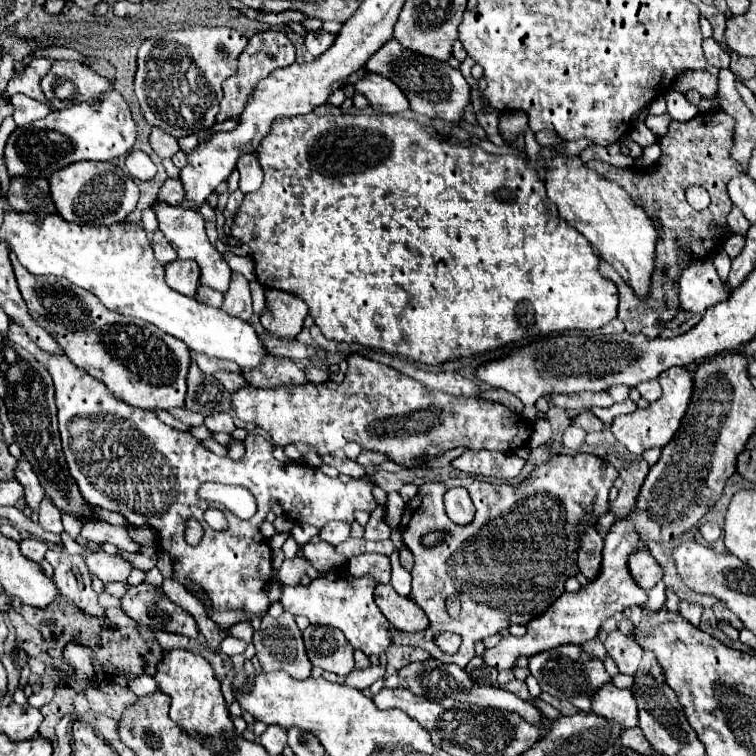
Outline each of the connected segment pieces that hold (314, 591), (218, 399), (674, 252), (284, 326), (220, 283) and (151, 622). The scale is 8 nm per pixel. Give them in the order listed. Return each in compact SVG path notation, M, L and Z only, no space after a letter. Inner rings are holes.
M339 567L329 573L323 573L309 587L283 585L277 573L273 573L273 583L281 591L281 605L287 613L305 615L313 625L331 625L331 627L341 629L349 645L353 649L363 651L367 657L373 657L373 655L379 657L391 645L389 643L391 623L385 619L385 615L373 601L373 589L377 585L373 577L369 575L353 577L345 567Z
M193 361L189 375L187 375L185 407L195 413L201 413L201 415L229 411L231 409L231 393L213 375L201 373L197 363Z
M717 109L711 113L699 113L697 117L685 123L671 121L669 131L657 139L657 145L661 147L661 157L657 159L657 165L653 169L635 169L635 167L619 169L603 161L591 163L593 171L623 187L631 195L631 199L639 207L643 207L653 225L661 231L655 251L651 293L647 299L639 299L633 293L633 289L625 285L625 281L613 271L613 267L605 263L605 259L599 259L599 273L611 279L619 289L619 319L625 323L627 333L643 333L647 337L659 337L661 331L665 329L663 325L669 323L679 311L679 293L675 291L675 285L679 283L681 271L689 267L691 261L709 259L721 245L721 239L713 233L713 227L727 225L727 215L731 211L727 183L729 179L741 175L744 171L743 167L731 157L733 135L735 135L735 119L729 117L723 109ZM689 185L701 185L709 191L711 203L707 209L695 211L685 201L685 189ZM661 289L667 307L663 307Z
M265 289L265 309L261 313L263 329L279 339L295 339L307 317L307 305L293 293Z
M155 203L153 209L157 213L159 229L163 231L163 235L171 243L171 247L177 251L179 259L193 259L193 261L197 261L197 265L201 269L199 283L205 285L205 287L211 287L211 289L215 289L219 293L227 293L229 283L231 283L231 269L223 261L221 253L209 243L209 239L205 235L205 221L203 221L201 213L199 211L191 211L187 207L181 207L181 205L171 207L171 205L165 205L165 203Z
M141 583L137 587L131 587L121 597L121 605L123 605L123 611L131 619L135 619L151 629L185 635L185 637L199 635L195 619L185 609L173 605L163 595L161 589L155 589L151 585Z

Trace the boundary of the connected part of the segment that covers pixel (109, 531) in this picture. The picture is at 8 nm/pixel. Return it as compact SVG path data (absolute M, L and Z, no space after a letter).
M79 519L81 521L81 537L87 541L95 541L95 543L113 543L117 549L127 551L127 553L135 553L139 551L139 545L133 543L127 535L125 527L115 527L103 521L93 521L93 519Z

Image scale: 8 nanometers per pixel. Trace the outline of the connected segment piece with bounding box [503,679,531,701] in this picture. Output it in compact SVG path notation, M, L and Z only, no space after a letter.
M513 679L513 681L509 681L507 685L503 685L503 689L507 689L507 691L511 691L511 693L515 693L517 697L521 697L521 699L525 699L525 701L529 701L529 699L531 699L531 695L529 695L529 691L527 691L525 681L517 681L517 679Z

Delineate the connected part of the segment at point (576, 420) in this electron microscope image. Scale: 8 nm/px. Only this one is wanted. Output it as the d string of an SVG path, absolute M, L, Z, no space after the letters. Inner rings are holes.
M581 411L579 415L575 415L575 417L571 419L571 425L581 427L581 429L585 429L587 433L591 433L591 431L601 431L601 429L605 427L591 411Z

